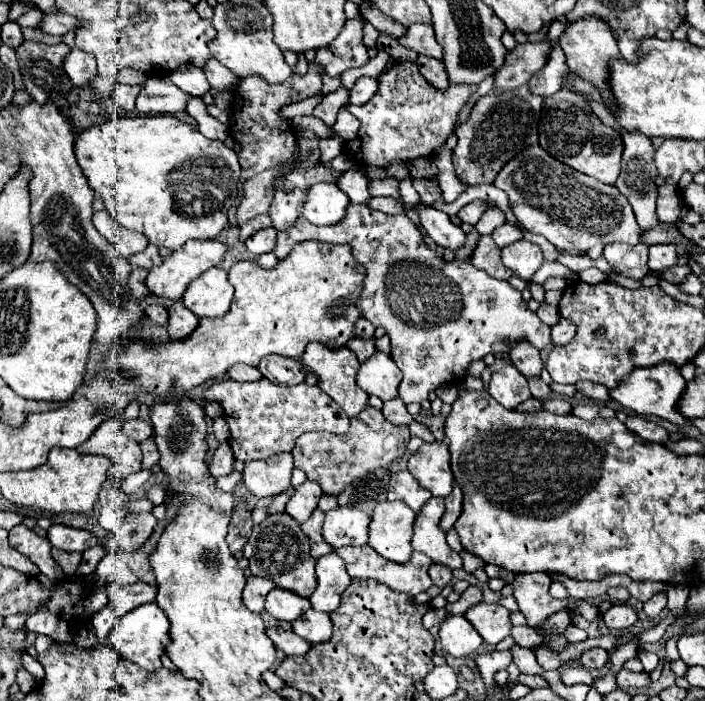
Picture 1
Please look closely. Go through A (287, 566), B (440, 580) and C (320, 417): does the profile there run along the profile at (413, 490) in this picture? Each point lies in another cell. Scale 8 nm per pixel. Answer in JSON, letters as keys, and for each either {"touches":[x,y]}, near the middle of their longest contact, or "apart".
{"A":"apart","B":"apart","C":"apart"}

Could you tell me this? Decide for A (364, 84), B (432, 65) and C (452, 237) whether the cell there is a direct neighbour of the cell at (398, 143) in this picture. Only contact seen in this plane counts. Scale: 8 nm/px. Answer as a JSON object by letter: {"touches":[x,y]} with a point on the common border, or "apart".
{"A":{"touches":[369,99]},"B":{"touches":[429,82]},"C":"apart"}

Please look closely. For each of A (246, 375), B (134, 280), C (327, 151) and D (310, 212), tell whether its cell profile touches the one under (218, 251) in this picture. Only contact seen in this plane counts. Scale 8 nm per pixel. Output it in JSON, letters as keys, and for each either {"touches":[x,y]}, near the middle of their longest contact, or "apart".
{"A":"apart","B":{"touches":[145,285]},"C":"apart","D":"apart"}

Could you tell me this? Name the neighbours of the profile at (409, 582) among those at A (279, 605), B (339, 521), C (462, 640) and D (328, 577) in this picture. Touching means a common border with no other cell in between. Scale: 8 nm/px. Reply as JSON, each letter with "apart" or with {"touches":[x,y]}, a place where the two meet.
{"A":"apart","B":{"touches":[350,545]},"C":"apart","D":{"touches":[344,564]}}

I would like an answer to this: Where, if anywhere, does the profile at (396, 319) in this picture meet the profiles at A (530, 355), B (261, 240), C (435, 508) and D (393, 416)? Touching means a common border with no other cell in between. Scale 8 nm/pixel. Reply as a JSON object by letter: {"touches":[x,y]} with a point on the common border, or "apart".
{"A":{"touches":[523,341]},"B":{"touches":[275,241]},"C":"apart","D":{"touches":[402,400]}}

